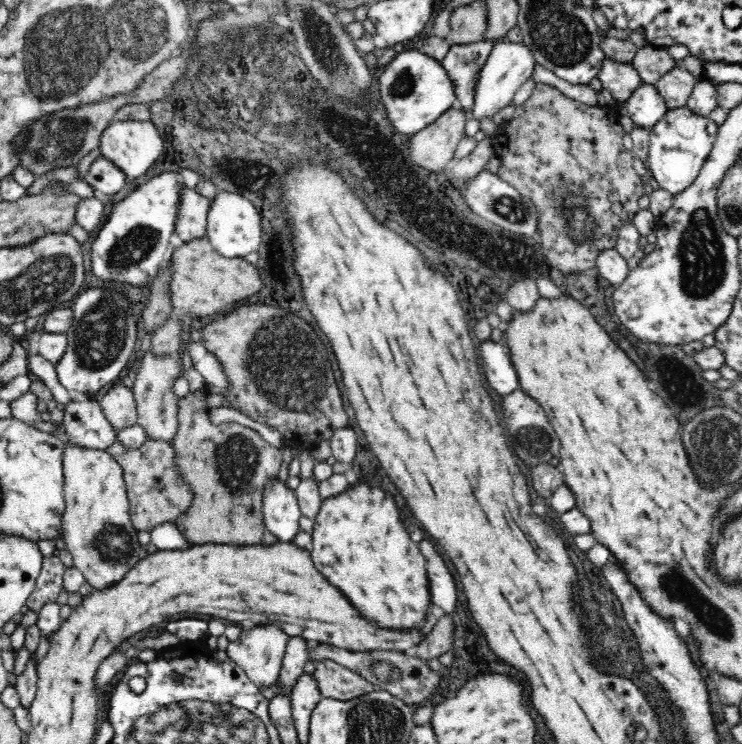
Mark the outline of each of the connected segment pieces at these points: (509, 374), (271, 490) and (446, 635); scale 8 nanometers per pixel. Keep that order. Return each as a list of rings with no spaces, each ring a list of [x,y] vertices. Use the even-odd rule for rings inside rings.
[[[484,342],[480,346],[480,358],[482,358],[482,368],[490,389],[494,390],[502,398],[520,390],[518,376],[516,376],[513,364],[510,364],[510,355],[506,346],[500,342]]]
[[[276,480],[266,484],[263,496],[263,524],[278,543],[292,543],[300,532],[301,510],[295,493]]]
[[[442,616],[438,620],[438,624],[432,628],[432,634],[426,635],[424,641],[420,642],[420,645],[416,648],[415,657],[419,658],[422,662],[432,660],[449,652],[452,646],[454,630],[452,630],[452,622],[448,616]]]

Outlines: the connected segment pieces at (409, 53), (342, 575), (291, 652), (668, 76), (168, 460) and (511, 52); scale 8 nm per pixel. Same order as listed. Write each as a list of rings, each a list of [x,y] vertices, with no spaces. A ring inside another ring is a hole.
[[[400,48],[381,73],[380,94],[394,128],[402,136],[411,136],[436,122],[446,110],[457,106],[454,81],[442,62],[416,49]]]
[[[358,478],[359,481],[356,481],[353,484],[349,484],[344,491],[334,494],[334,496],[322,499],[319,506],[319,511],[316,513],[316,517],[312,520],[314,526],[312,529],[312,550],[310,551],[312,562],[314,566],[317,567],[319,571],[338,587],[346,598],[350,599],[350,603],[356,606],[358,610],[362,610],[366,616],[370,616],[372,620],[380,620],[378,624],[380,626],[394,626],[394,628],[410,628],[410,626],[418,626],[420,620],[424,618],[426,614],[426,608],[430,604],[430,598],[428,598],[428,580],[426,580],[426,560],[419,549],[419,543],[414,542],[408,529],[404,526],[402,518],[400,518],[400,508],[396,506],[396,500],[390,492],[386,492],[384,488],[380,486],[374,486],[374,484],[369,481],[364,481],[363,478]]]
[[[297,636],[288,639],[277,680],[277,686],[279,686],[277,692],[281,692],[286,698],[291,698],[294,686],[298,684],[298,678],[303,674],[304,663],[307,661],[308,642],[308,640]]]
[[[678,67],[671,68],[654,84],[660,96],[666,101],[669,109],[675,109],[687,104],[692,89],[698,78],[690,71]]]
[[[147,439],[138,450],[126,450],[114,442],[105,450],[122,469],[126,494],[129,500],[130,521],[138,531],[149,531],[158,524],[176,522],[178,514],[190,504],[190,489],[181,482],[173,463],[174,449],[170,443]]]
[[[503,40],[498,42],[484,68],[480,72],[480,78],[478,78],[478,84],[476,84],[476,102],[474,102],[474,112],[472,116],[480,120],[481,118],[491,118],[494,112],[503,106],[506,106],[513,100],[516,90],[532,77],[532,72],[537,66],[536,57],[534,53],[530,51],[528,45],[522,42],[512,42]]]

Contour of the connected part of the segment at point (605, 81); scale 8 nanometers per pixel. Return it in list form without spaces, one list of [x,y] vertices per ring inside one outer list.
[[[604,57],[601,60],[597,78],[602,88],[609,90],[616,102],[628,100],[634,89],[643,81],[631,63],[624,63]]]

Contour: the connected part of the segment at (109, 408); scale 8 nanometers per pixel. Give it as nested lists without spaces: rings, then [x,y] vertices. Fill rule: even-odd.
[[[121,382],[116,383],[106,395],[100,396],[98,403],[114,430],[137,425],[137,406],[133,391]]]

